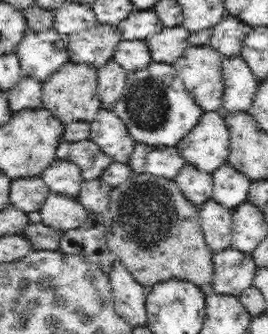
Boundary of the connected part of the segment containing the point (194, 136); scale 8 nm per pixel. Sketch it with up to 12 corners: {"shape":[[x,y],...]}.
{"shape":[[222,111],[204,112],[176,144],[186,163],[211,173],[228,162]]}

